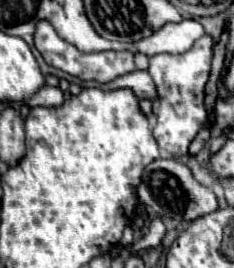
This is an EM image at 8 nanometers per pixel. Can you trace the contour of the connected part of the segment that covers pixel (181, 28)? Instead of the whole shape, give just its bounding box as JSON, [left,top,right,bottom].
[131,19,205,57]

